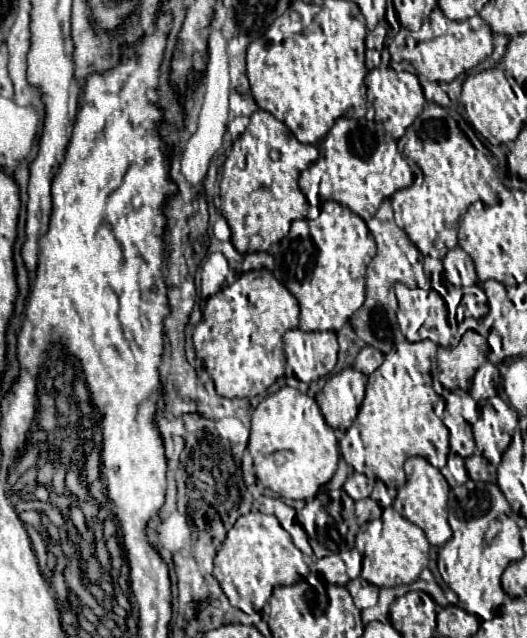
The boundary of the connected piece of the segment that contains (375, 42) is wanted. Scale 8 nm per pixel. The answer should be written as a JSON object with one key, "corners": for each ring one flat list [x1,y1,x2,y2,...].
{"corners":[[378,24,374,30,368,32,365,41,366,48,382,51,385,48,386,36,387,31,384,24]]}

